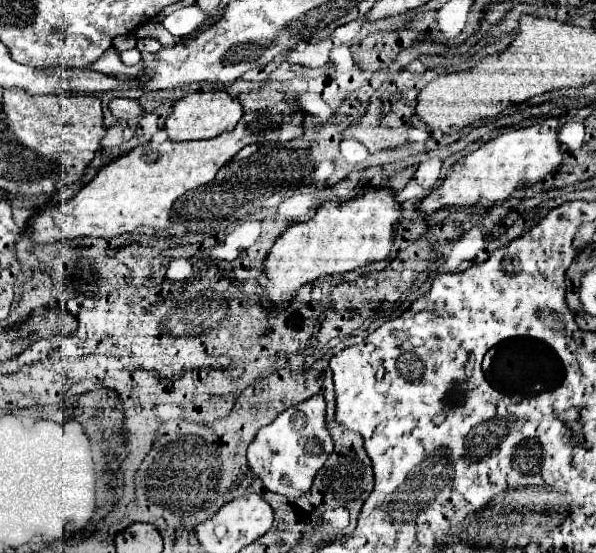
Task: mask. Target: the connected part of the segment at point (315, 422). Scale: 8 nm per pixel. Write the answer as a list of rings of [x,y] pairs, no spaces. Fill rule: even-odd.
[[[315,394],[299,406],[287,408],[269,426],[259,430],[247,448],[247,460],[249,468],[263,480],[267,490],[287,498],[297,498],[311,490],[315,474],[323,468],[327,456],[333,450],[333,438],[327,430],[325,414],[325,398]]]

